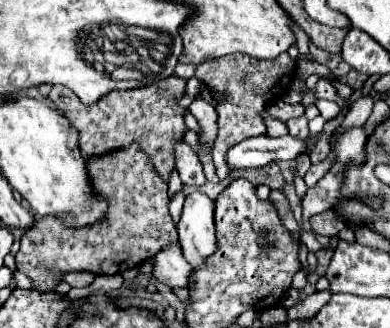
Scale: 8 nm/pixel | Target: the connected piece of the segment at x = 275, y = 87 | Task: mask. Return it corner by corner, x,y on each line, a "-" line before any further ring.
231,53
231,55
219,57
219,59
209,59
201,65
197,65
195,77
199,81
203,81
205,87
209,87
209,89
213,89
221,95
221,101
215,105
215,109
219,113
219,121
217,121
219,123
219,133
217,133
215,147
213,147
213,163
215,163
217,175
221,179
225,179
231,173
229,165
225,163
225,151
231,145
235,145
243,139
265,135
267,127
265,127
265,121
263,121
261,113
271,99
285,97
285,93
289,91
293,79
295,79
297,65
303,59
313,61
311,53
299,55
297,59
291,59
289,53
281,53
281,55
277,55
275,59
269,59
269,61
253,59
245,53

